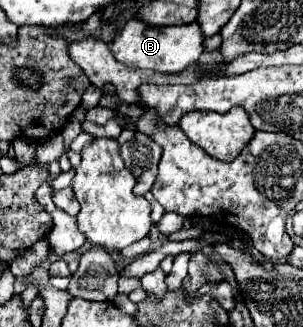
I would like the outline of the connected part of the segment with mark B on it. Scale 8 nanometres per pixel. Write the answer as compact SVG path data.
M132 18L114 36L112 52L114 58L126 66L138 66L162 74L172 74L172 72L182 72L200 58L200 54L204 52L204 34L198 22L184 26L148 26L146 22Z

